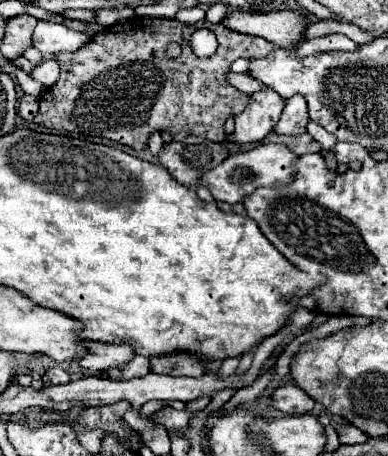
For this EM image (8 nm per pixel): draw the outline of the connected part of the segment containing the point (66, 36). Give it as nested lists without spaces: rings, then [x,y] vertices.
[[[39,22],[33,36],[33,46],[39,48],[43,54],[57,54],[57,52],[75,52],[89,42],[85,32],[75,32],[65,24],[53,22]]]

